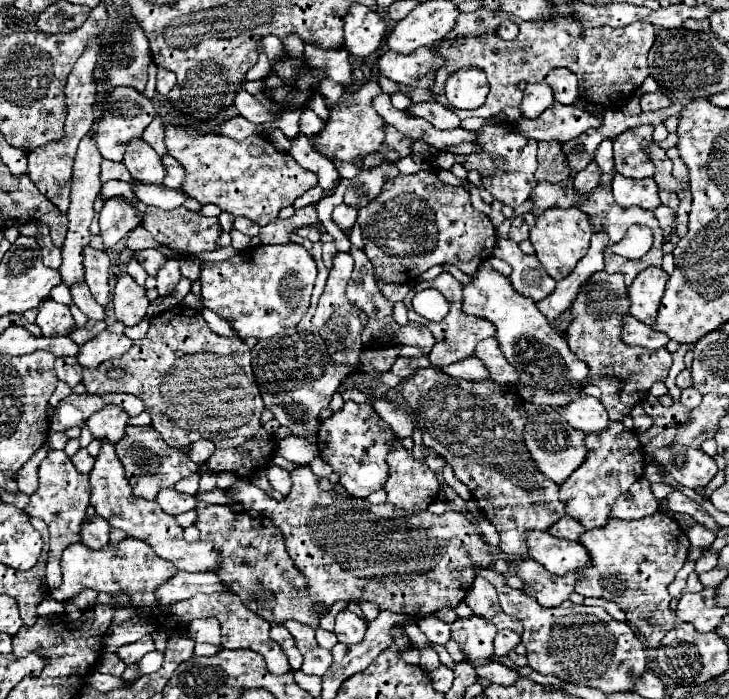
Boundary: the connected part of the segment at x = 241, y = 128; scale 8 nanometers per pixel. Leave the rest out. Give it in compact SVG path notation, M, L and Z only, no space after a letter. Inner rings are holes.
M237 116L229 122L225 122L221 126L221 134L233 138L233 140L243 140L247 136L253 136L253 134L261 134L263 132L263 126L261 124L253 124L249 120L245 120L243 116Z

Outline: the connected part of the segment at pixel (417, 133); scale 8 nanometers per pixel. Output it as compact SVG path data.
M387 94L377 96L373 100L373 106L375 106L377 114L383 116L383 120L389 122L391 126L395 126L399 132L403 132L405 136L409 136L413 140L423 140L423 142L435 146L437 150L443 150L445 146L455 146L459 142L475 140L475 132L469 132L469 130L463 130L463 128L441 132L441 130L435 130L423 118L407 118L405 112L399 112L391 106L391 100L389 100Z

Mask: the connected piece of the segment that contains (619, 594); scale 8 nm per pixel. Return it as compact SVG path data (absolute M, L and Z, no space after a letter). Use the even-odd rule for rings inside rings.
M655 512L639 520L611 520L599 530L587 530L579 536L579 544L591 554L591 566L575 570L579 574L575 592L619 604L627 622L647 640L647 646L657 648L663 636L679 622L669 610L671 596L667 586L687 560L689 538L685 530L665 512Z

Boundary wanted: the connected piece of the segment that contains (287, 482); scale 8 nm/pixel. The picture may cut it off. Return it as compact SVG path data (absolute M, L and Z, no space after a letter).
M269 466L267 468L267 480L271 482L271 486L275 490L279 490L283 496L287 496L291 492L291 478L289 472L279 468L279 466Z

